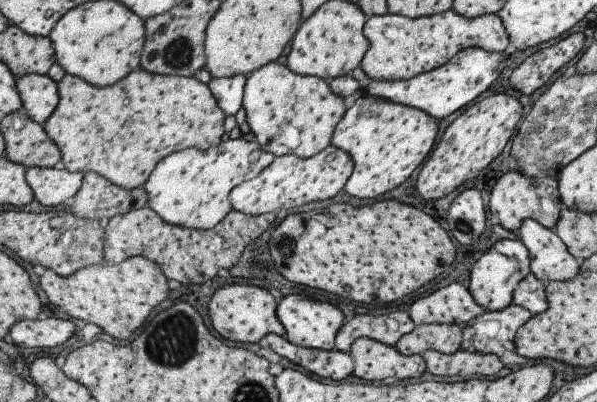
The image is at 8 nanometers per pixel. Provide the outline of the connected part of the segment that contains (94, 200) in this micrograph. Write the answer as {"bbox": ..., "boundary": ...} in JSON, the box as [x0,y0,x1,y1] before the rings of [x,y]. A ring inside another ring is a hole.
{"bbox":[68,173,147,222],"boundary":[[[84,173],[84,181],[68,212],[77,218],[107,222],[114,216],[147,206],[147,201],[144,187],[124,189],[100,174]]]}

